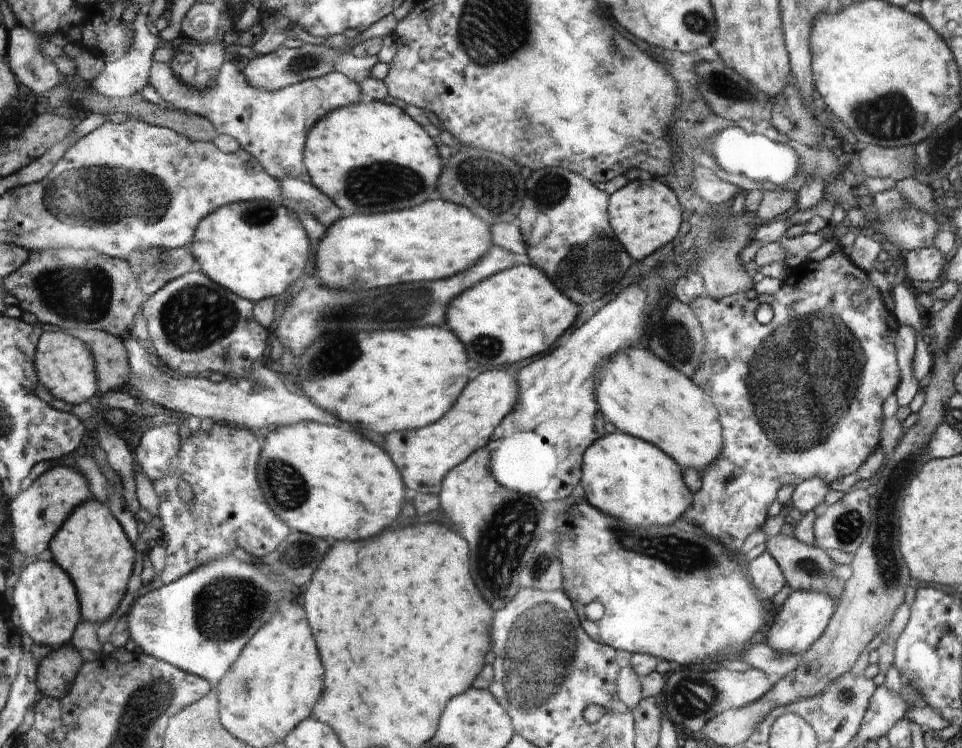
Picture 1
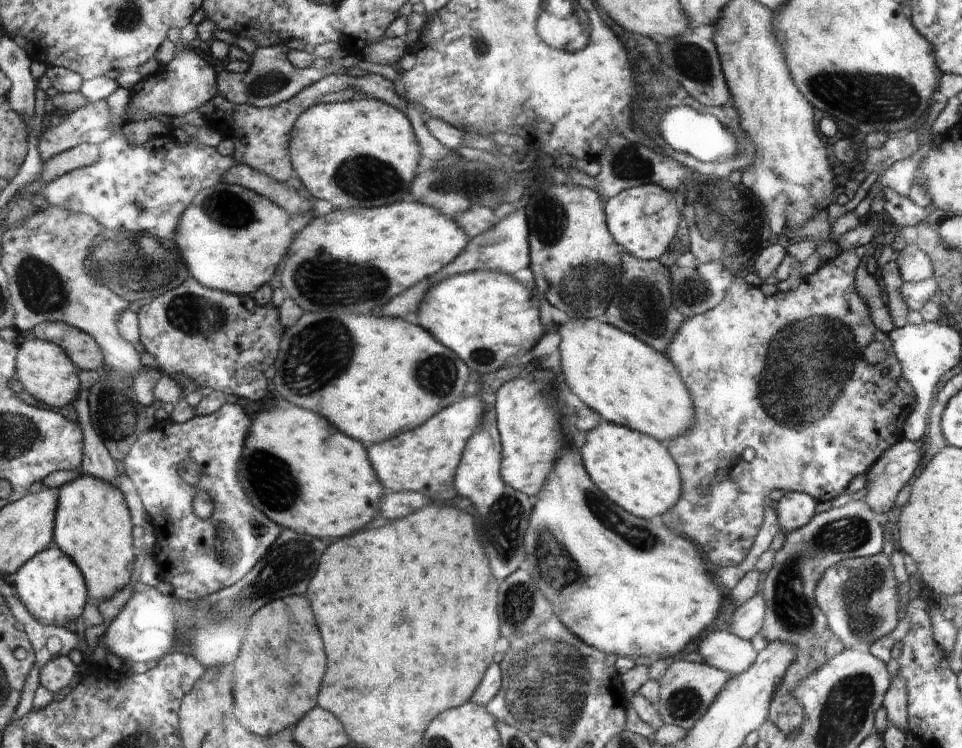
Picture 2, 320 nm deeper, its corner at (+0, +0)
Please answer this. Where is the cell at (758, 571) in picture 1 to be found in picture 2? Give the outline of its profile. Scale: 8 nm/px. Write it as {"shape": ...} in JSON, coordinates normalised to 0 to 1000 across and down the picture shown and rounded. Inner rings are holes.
{"shape":[[[789,791],[761,820],[756,844],[780,857],[793,840],[797,809]]]}

